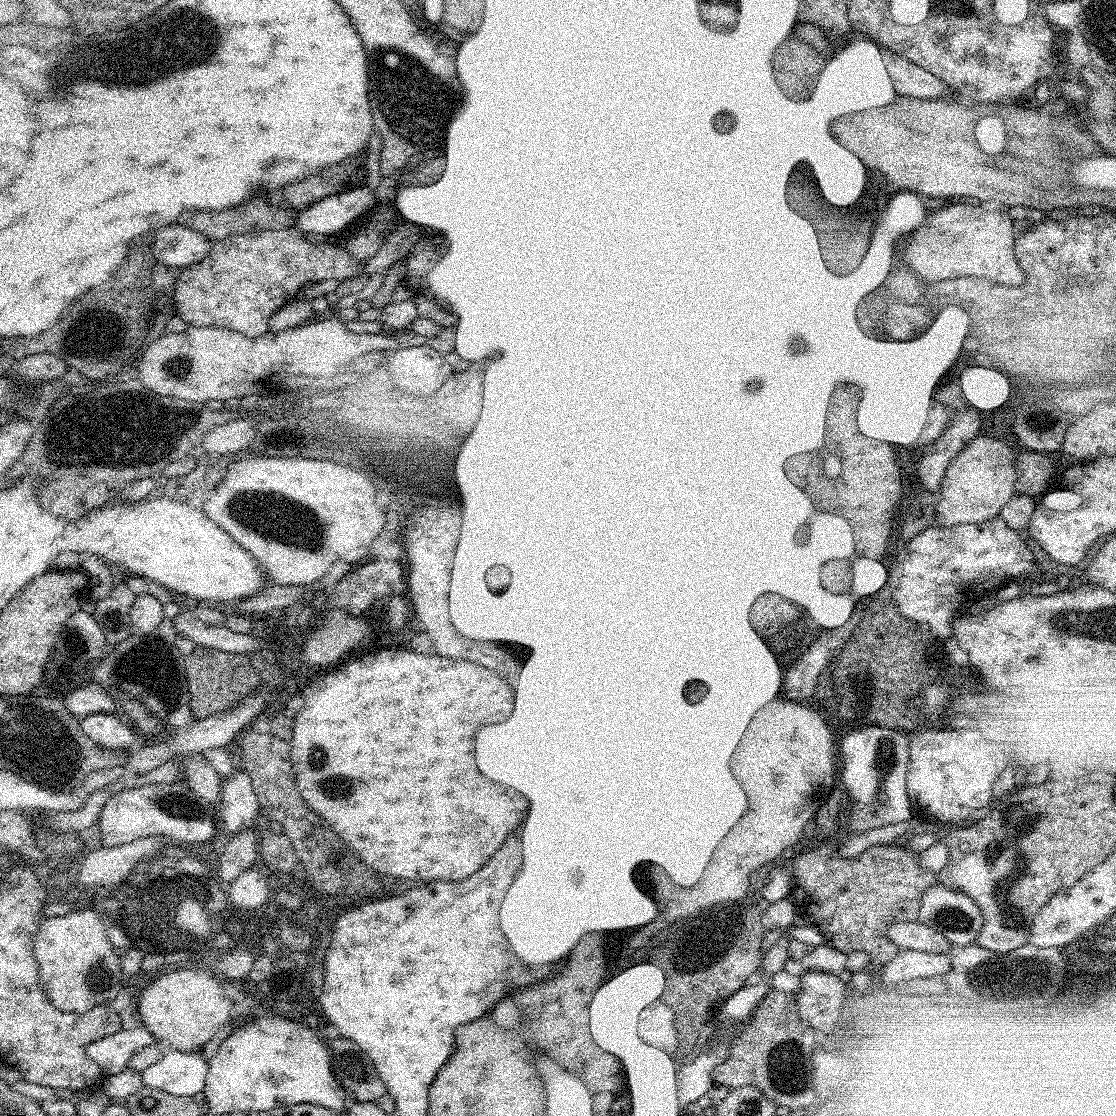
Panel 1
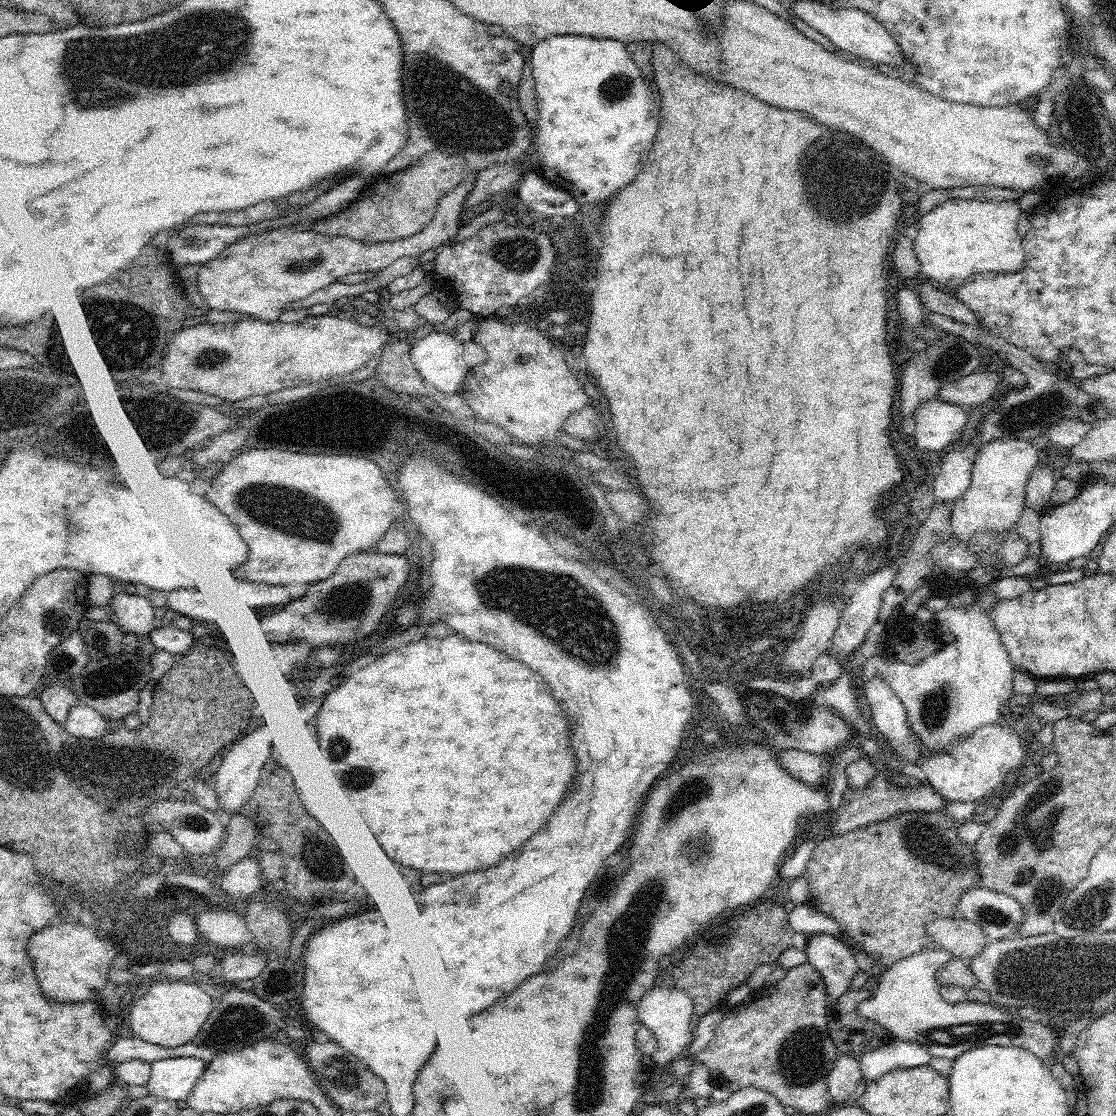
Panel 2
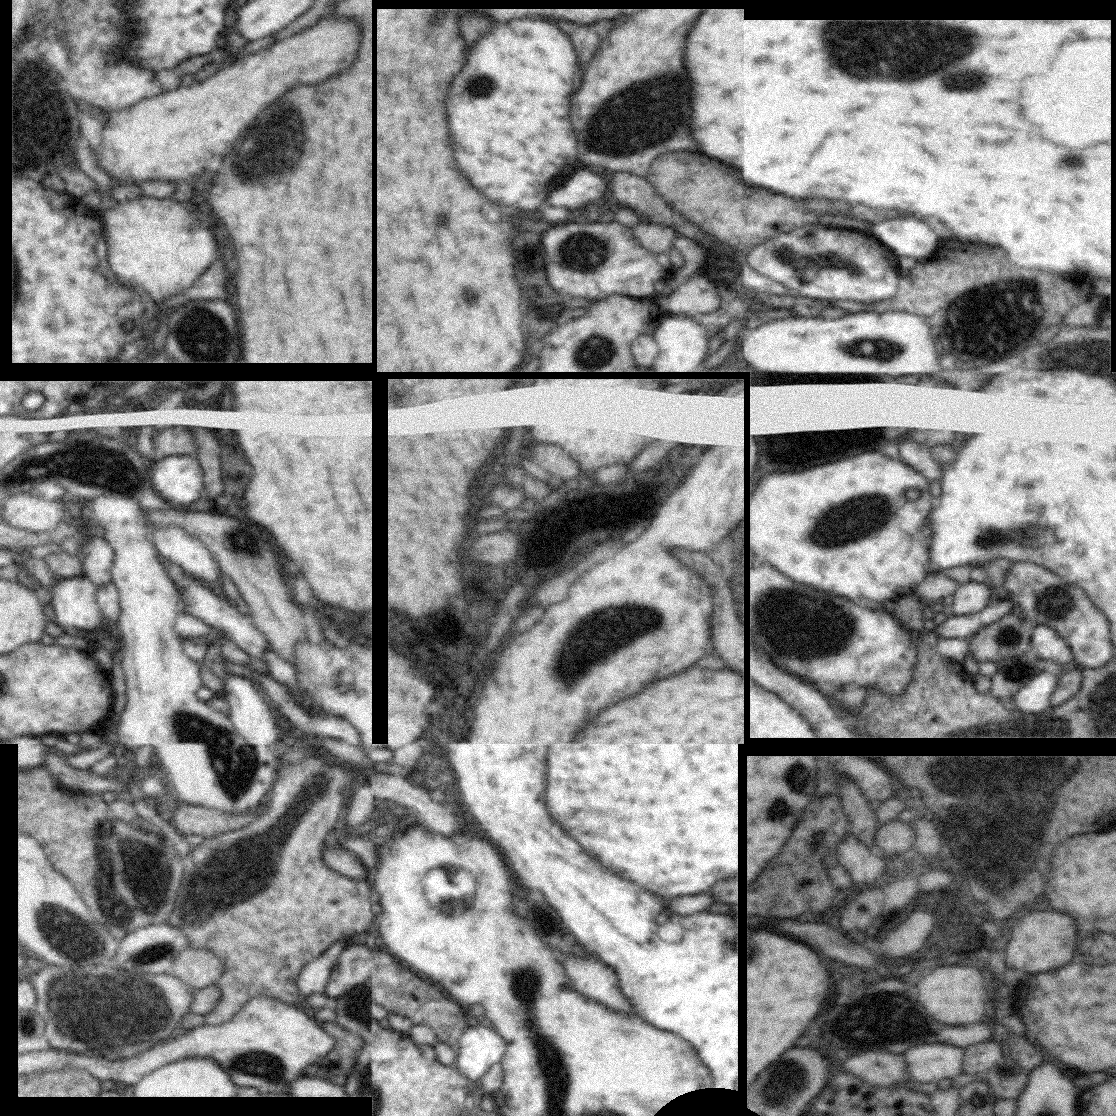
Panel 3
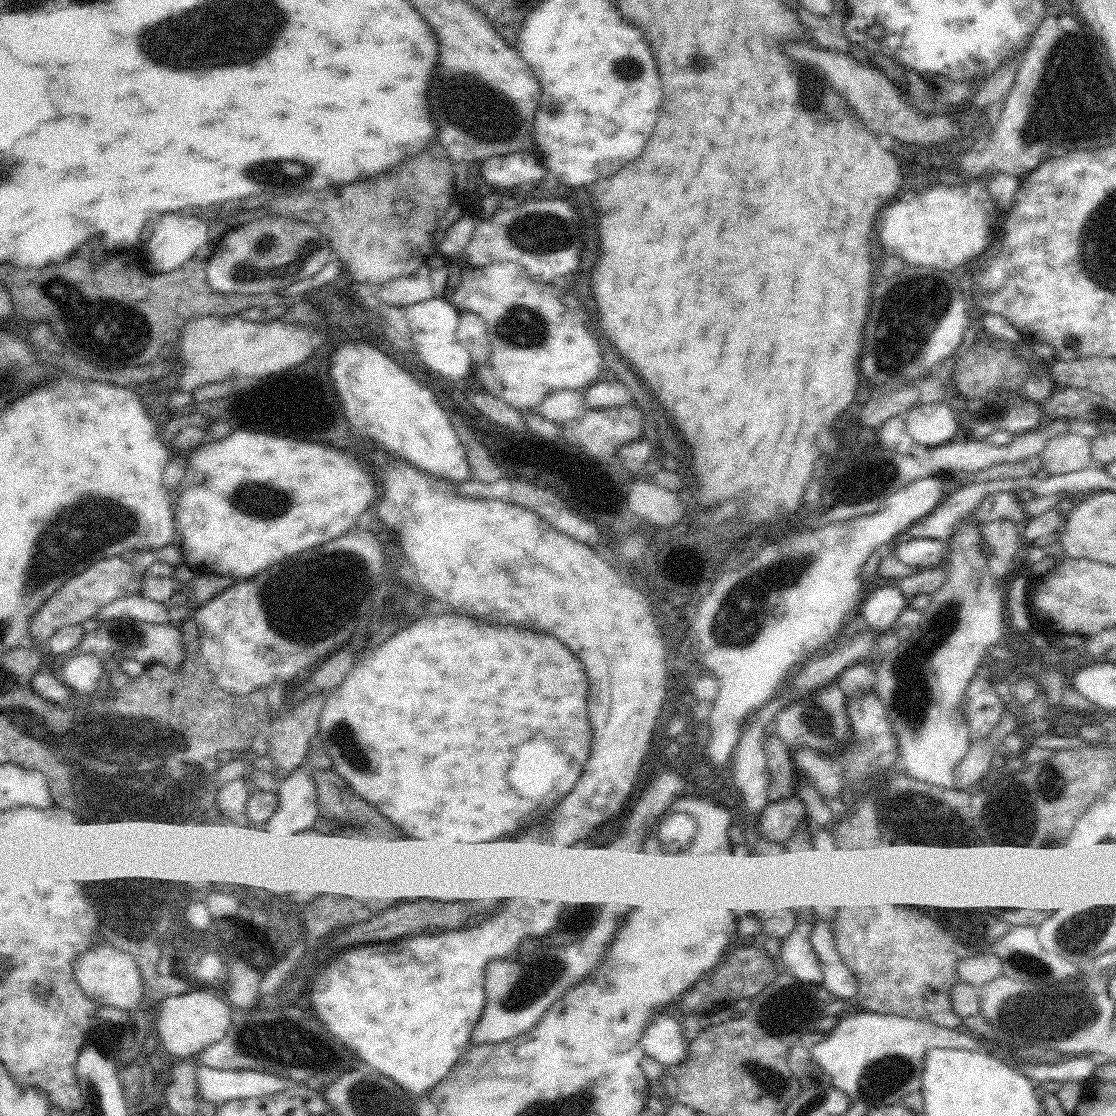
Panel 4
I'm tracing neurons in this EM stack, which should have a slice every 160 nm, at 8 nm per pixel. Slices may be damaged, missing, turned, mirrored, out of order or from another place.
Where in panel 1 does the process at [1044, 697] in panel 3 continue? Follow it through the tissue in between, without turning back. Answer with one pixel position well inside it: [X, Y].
[110, 732]

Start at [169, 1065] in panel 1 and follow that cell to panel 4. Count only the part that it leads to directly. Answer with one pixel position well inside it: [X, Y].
[217, 1086]

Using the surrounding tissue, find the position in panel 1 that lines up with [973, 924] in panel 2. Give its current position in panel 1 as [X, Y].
[957, 933]

